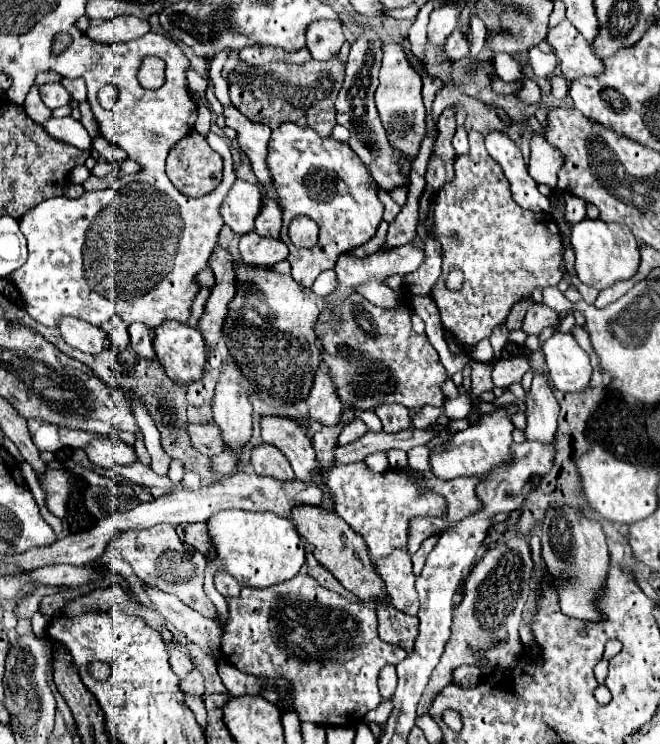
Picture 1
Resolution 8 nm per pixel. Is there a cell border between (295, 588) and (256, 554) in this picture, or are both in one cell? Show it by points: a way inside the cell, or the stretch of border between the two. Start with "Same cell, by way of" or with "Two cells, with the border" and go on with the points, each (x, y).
Two cells, with the border (241, 587), (257, 587), (263, 590), (263, 588), (276, 586), (278, 583), (287, 582), (287, 580), (293, 579), (296, 575), (299, 575), (304, 570)

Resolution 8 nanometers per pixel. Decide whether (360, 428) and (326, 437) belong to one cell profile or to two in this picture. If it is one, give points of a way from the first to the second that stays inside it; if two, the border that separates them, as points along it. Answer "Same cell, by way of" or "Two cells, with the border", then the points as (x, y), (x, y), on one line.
Two cells, with the border (340, 443), (338, 437), (344, 425), (353, 421), (356, 417)

